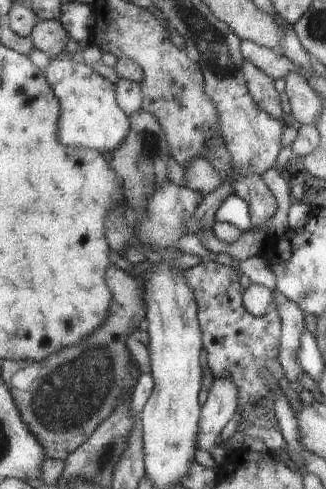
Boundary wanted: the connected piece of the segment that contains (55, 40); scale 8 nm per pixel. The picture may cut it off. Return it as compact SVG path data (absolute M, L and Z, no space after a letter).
M38 20L30 35L33 47L44 51L50 58L58 58L70 39L60 21Z

